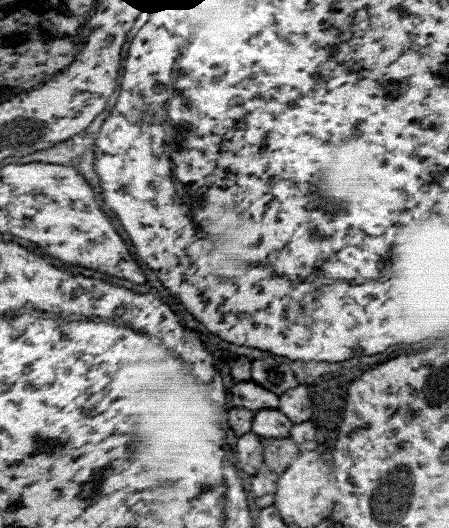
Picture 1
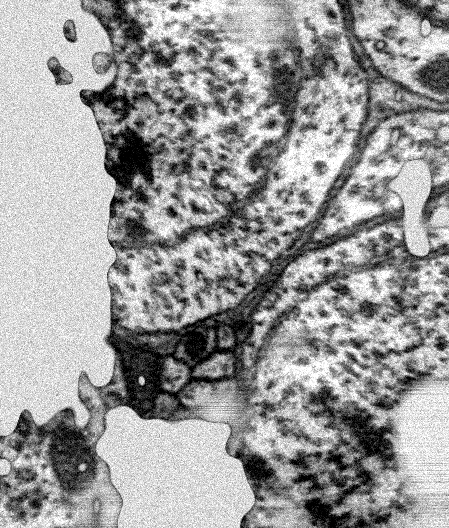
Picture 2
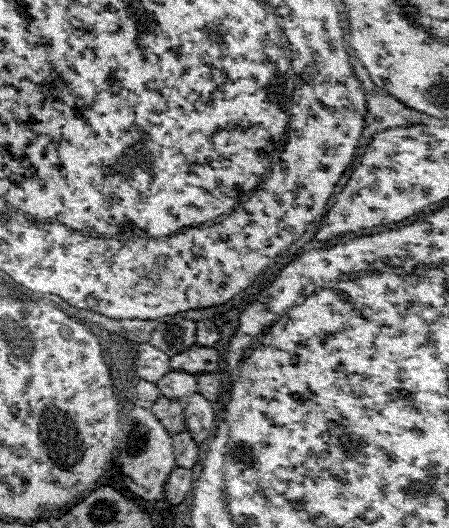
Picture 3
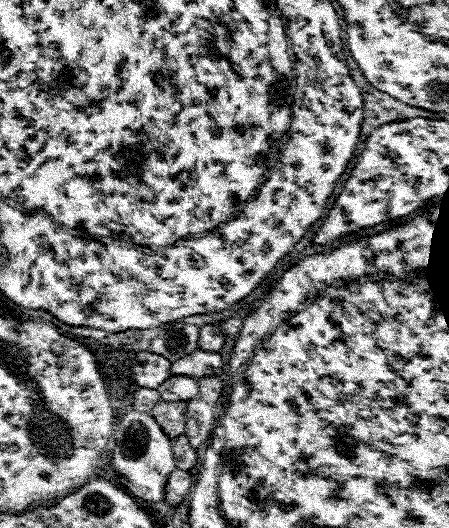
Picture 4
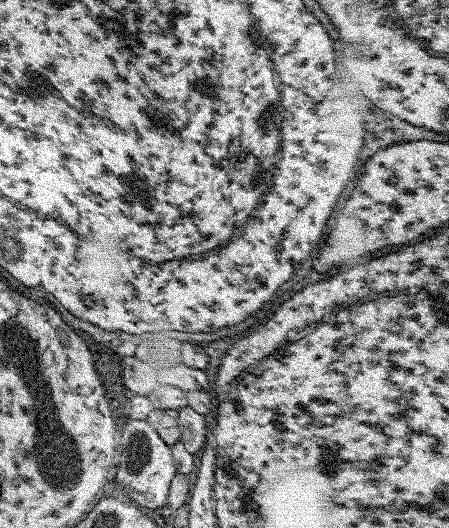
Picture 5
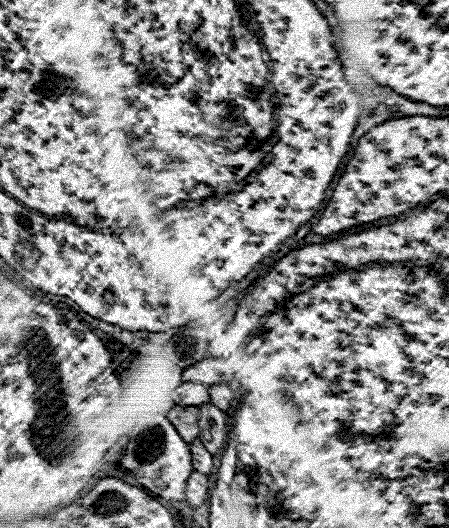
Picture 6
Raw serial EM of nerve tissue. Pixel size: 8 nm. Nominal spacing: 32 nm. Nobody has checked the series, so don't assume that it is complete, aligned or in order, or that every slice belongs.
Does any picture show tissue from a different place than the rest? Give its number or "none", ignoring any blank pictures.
none

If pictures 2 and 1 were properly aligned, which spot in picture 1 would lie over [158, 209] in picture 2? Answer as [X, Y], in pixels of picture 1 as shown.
[298, 244]

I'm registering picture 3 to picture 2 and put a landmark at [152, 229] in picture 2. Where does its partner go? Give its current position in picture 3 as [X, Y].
[146, 227]

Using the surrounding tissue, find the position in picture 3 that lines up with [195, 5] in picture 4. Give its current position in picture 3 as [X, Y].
[190, 17]

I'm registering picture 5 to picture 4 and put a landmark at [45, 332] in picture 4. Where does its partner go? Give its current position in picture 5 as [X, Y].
[51, 315]

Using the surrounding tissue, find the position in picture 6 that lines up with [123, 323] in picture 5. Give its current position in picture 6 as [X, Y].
[147, 320]

